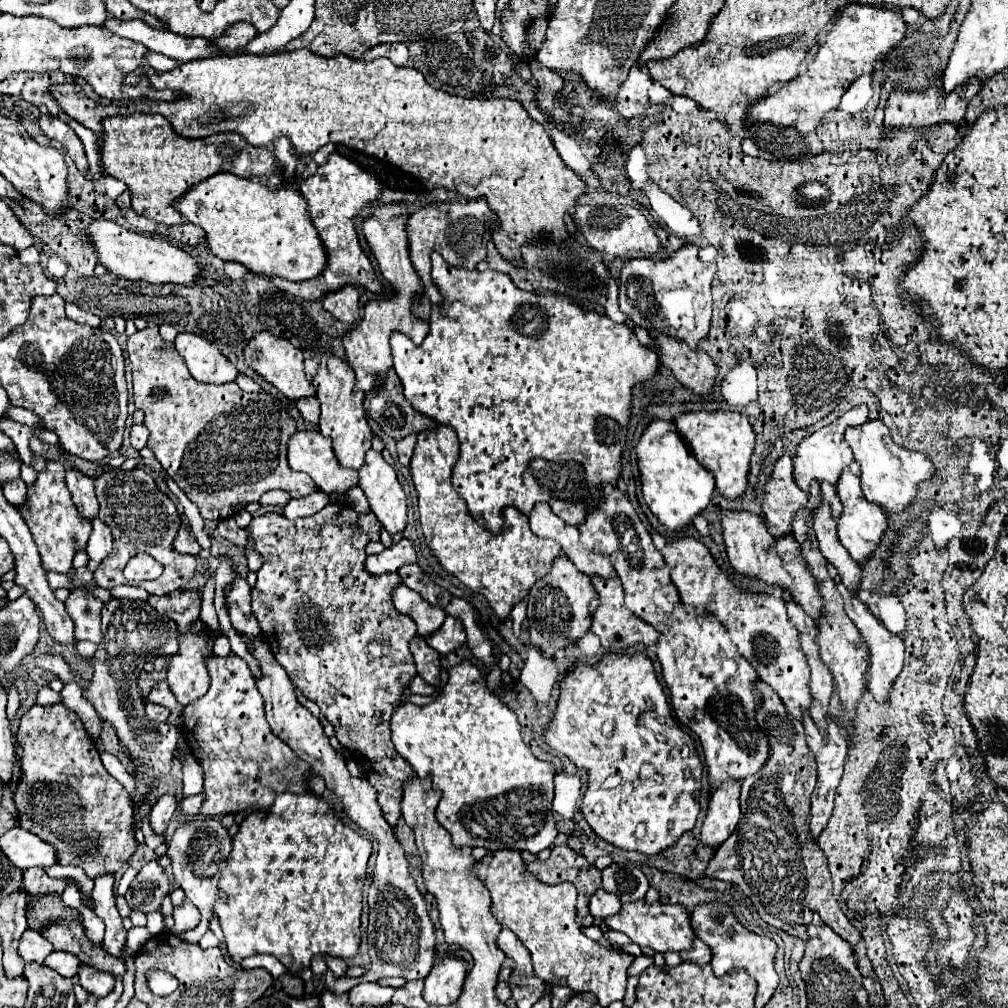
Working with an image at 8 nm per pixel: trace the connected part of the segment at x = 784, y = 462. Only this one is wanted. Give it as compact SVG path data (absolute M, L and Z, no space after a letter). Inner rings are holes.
M784 452L772 466L772 474L768 478L768 482L764 484L764 498L762 498L762 516L764 522L768 526L768 532L774 538L780 538L784 534L792 532L792 516L798 508L808 508L814 510L818 508L822 501L822 493L820 484L816 480L812 482L811 492L802 492L798 488L798 484L794 484L794 476L792 476L792 458Z

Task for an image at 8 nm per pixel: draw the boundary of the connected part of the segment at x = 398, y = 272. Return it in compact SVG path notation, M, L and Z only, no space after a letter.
M404 202L384 204L374 210L370 218L362 222L364 238L372 250L372 254L378 260L380 272L384 280L388 280L394 288L392 296L380 298L380 300L368 300L364 306L364 314L358 324L354 324L344 334L344 348L346 348L346 360L356 372L356 386L364 392L370 392L376 388L380 374L386 374L386 370L392 366L390 360L390 344L388 338L394 330L404 332L412 338L412 342L422 344L422 340L428 334L428 322L412 314L412 302L422 296L422 282L418 274L414 272L414 266L410 262L408 252L408 236L406 236L406 220L408 220L408 208Z

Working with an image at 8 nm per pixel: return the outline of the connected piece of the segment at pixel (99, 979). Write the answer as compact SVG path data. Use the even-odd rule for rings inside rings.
M82 968L78 972L78 978L80 978L80 986L88 994L96 996L96 1000L104 998L106 994L110 994L114 990L114 978L106 972L98 972L94 968Z

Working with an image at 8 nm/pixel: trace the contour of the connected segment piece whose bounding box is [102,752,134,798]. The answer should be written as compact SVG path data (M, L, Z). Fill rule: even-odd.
M102 752L102 762L104 762L104 768L126 788L128 796L134 798L134 778L132 778L132 774L122 766L122 762L120 762L116 756L108 754L108 752Z

